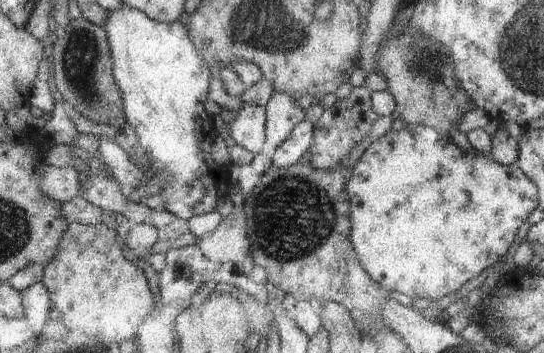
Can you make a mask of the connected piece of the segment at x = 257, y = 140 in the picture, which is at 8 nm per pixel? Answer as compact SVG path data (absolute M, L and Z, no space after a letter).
M244 104L236 119L227 126L237 144L254 154L262 153L266 139L266 108Z

